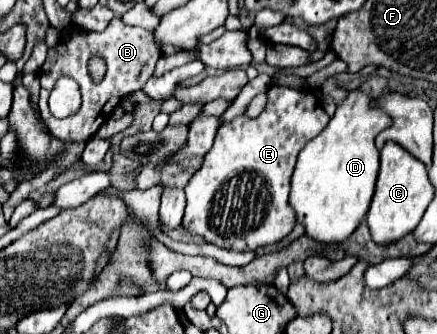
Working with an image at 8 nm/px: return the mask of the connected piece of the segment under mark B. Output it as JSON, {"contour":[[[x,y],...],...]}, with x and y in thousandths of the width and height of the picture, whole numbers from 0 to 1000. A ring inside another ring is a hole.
{"contour":[[[259,54],[236,96],[199,96],[199,90],[144,96],[135,132],[112,144],[108,180],[89,216],[94,228],[94,353],[108,371],[112,395],[144,425],[199,425],[227,389],[227,377],[245,359],[249,347],[245,335],[272,317],[277,293],[327,263],[327,246],[323,246],[327,204],[336,198],[336,240],[341,240],[350,228],[350,204],[364,174],[368,174],[368,144],[355,132],[350,96],[291,75],[277,54]],[[213,162],[231,162],[245,186],[245,222],[231,251],[213,251],[204,228],[201,186]],[[140,222],[162,222],[167,234],[176,234],[176,246],[185,251],[185,275],[190,275],[190,311],[167,347],[121,353],[112,341],[108,293],[112,293],[121,246]]]}

